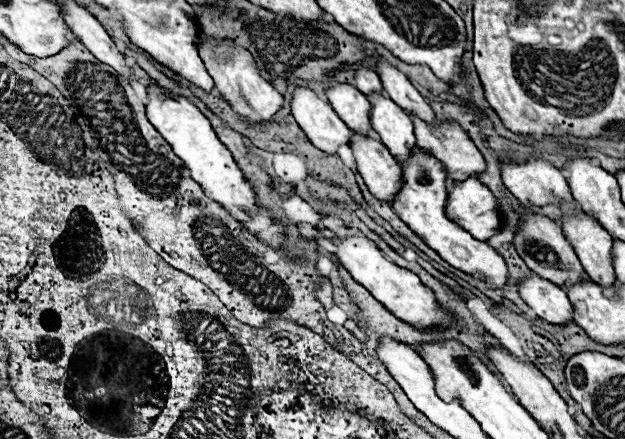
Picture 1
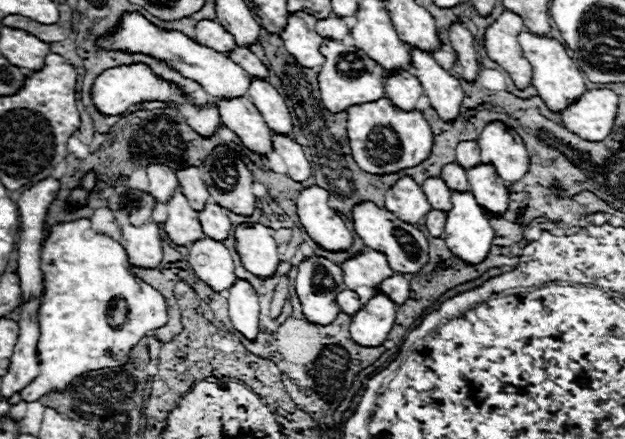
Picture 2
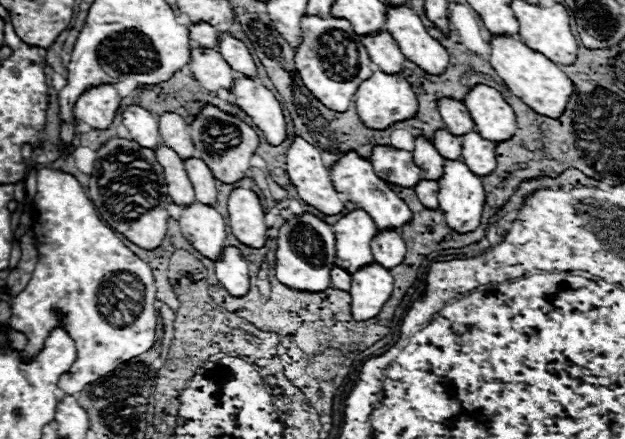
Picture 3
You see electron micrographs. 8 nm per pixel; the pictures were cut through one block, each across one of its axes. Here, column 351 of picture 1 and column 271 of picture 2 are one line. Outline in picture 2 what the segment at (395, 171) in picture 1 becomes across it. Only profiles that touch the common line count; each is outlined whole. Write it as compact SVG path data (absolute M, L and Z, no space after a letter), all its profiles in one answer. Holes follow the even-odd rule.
M248 96L216 100L216 108L220 112L222 122L238 134L238 138L248 150L254 150L264 156L272 148L270 128L266 126Z

